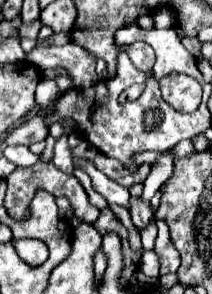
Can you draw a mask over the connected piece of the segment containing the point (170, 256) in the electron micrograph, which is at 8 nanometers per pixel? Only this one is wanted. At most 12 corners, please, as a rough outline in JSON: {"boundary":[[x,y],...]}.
{"boundary":[[158,221],[154,251],[162,275],[180,267],[180,253],[170,241],[168,225]]}

